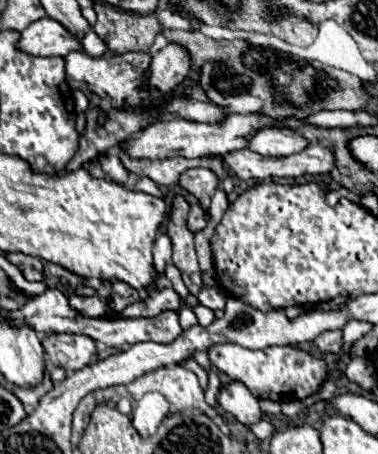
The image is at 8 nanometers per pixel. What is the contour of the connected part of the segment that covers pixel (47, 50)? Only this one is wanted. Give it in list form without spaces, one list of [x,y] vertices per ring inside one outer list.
[[[48,16],[22,30],[18,46],[32,56],[66,56],[74,50],[82,50],[80,40],[60,22]]]

